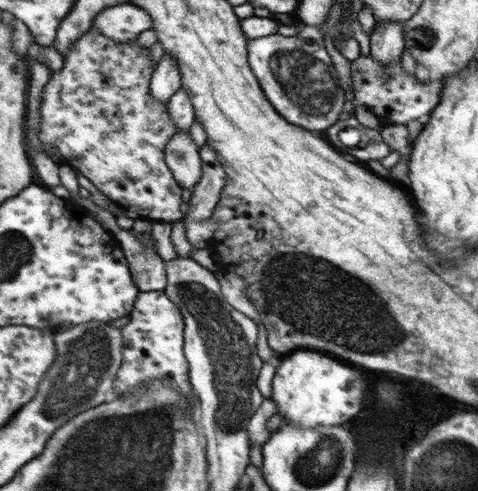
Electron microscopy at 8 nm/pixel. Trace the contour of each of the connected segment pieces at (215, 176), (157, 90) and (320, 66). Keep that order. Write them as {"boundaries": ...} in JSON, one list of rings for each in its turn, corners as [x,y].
{"boundaries":[[[[209,144],[199,150],[199,155],[203,173],[198,184],[188,193],[189,210],[184,214],[187,220],[204,220],[213,214],[227,177]]],[[[164,53],[150,81],[150,92],[154,100],[167,104],[171,96],[181,88],[181,74],[178,63],[171,54]]],[[[334,1],[325,18],[323,35],[318,32],[317,26],[302,25],[294,36],[276,33],[247,40],[247,59],[266,98],[286,122],[307,131],[325,132],[336,124],[342,113],[344,90],[324,47],[324,34],[337,32],[337,22],[344,7],[341,2]]]]}

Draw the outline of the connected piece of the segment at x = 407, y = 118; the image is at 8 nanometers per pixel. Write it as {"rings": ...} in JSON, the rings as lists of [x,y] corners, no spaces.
{"rings":[[[360,56],[351,62],[352,84],[354,84],[353,104],[364,105],[367,110],[390,125],[406,126],[408,122],[418,122],[422,116],[429,115],[441,99],[445,87],[442,80],[429,83],[418,83],[415,77],[406,75],[402,69],[401,60],[393,66],[383,66],[373,56]]]}

